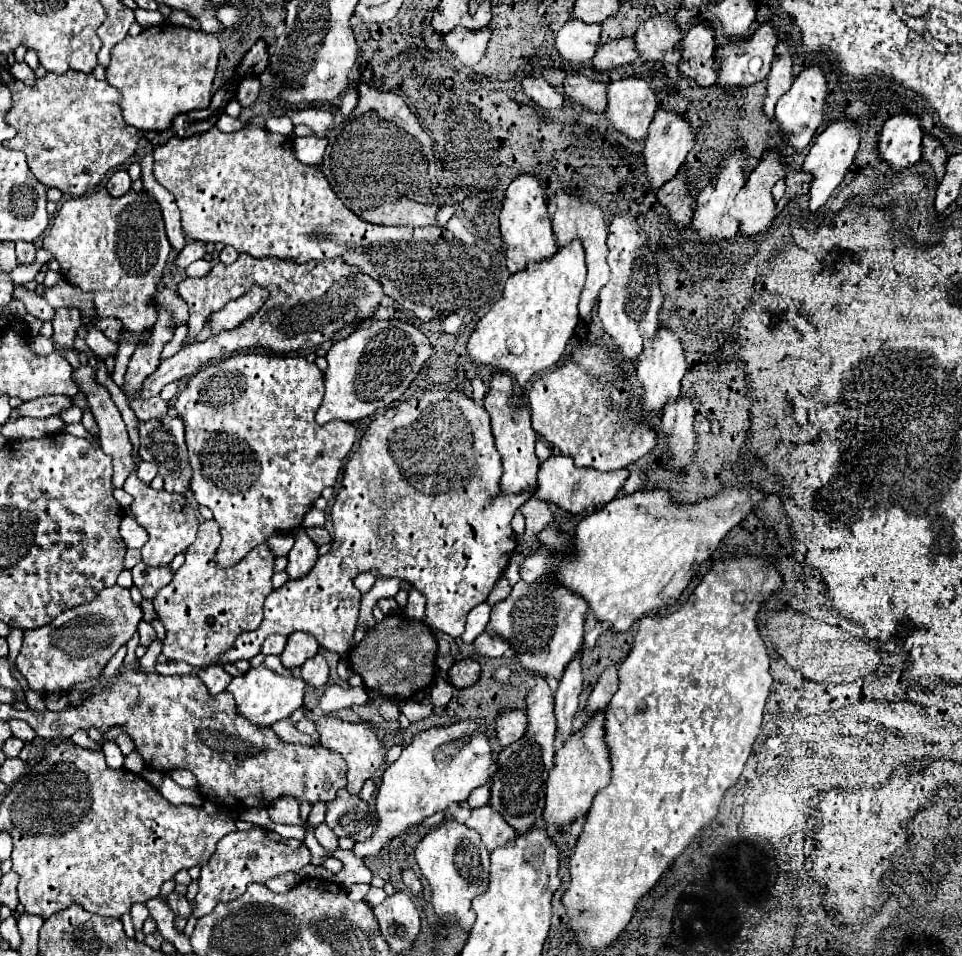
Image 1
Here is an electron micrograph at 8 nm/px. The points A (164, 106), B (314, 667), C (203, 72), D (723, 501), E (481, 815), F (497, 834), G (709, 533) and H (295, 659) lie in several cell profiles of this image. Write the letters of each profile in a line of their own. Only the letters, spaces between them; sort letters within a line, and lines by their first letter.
A C
B
D G
E F
H

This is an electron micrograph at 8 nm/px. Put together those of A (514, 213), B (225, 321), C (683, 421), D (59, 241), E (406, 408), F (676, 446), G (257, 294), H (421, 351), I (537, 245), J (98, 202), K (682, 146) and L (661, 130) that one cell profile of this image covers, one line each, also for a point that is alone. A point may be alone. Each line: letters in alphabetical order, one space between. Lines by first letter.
A I
B G
C F
D J
E
H
K L

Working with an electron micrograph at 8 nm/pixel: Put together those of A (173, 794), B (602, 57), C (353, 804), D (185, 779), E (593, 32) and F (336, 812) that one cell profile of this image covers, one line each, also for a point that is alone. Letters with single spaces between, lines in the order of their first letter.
A
B
C F
D
E

